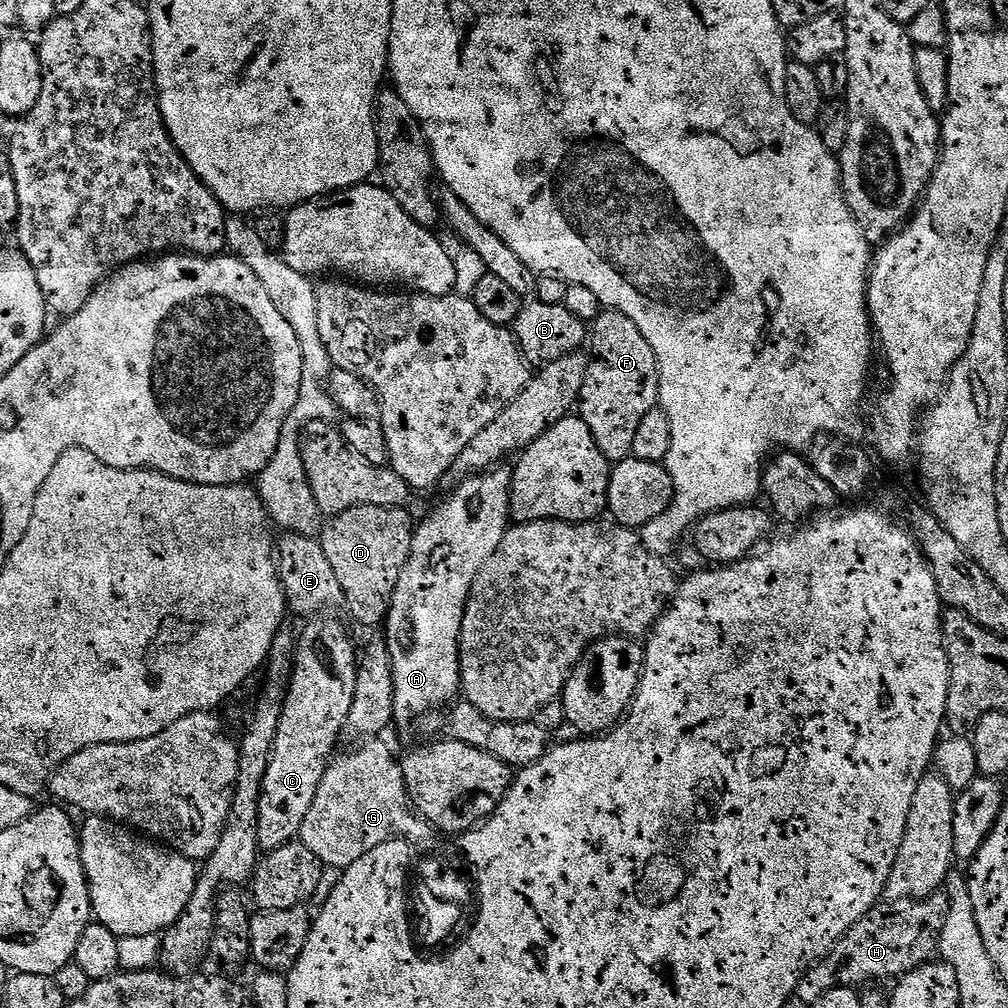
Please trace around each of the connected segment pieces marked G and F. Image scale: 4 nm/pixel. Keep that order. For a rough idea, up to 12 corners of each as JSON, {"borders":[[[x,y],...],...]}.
{"borders":[[[380,738],[337,755],[299,843],[348,868],[438,833]],[[626,314],[590,324],[578,415],[629,459],[660,398],[658,362]]]}

